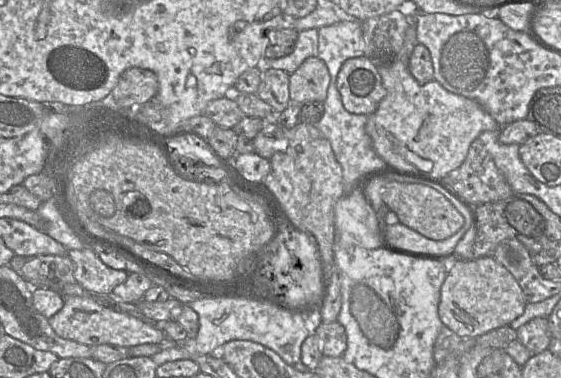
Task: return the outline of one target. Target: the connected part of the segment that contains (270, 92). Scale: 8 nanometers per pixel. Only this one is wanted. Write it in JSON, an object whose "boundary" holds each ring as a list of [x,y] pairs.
{"boundary":[[[263,68],[263,75],[257,96],[269,104],[274,116],[282,113],[291,103],[289,92],[290,74],[283,70]]]}

